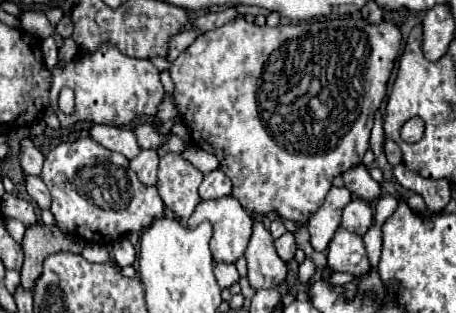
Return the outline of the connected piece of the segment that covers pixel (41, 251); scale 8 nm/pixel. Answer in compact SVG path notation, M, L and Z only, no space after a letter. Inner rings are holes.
M35 223L27 227L21 247L25 251L25 263L21 267L21 285L31 291L41 273L41 263L47 255L57 251L81 253L81 249L85 247L85 241L79 241L79 237L63 237L59 229L53 231L53 227L49 225Z

